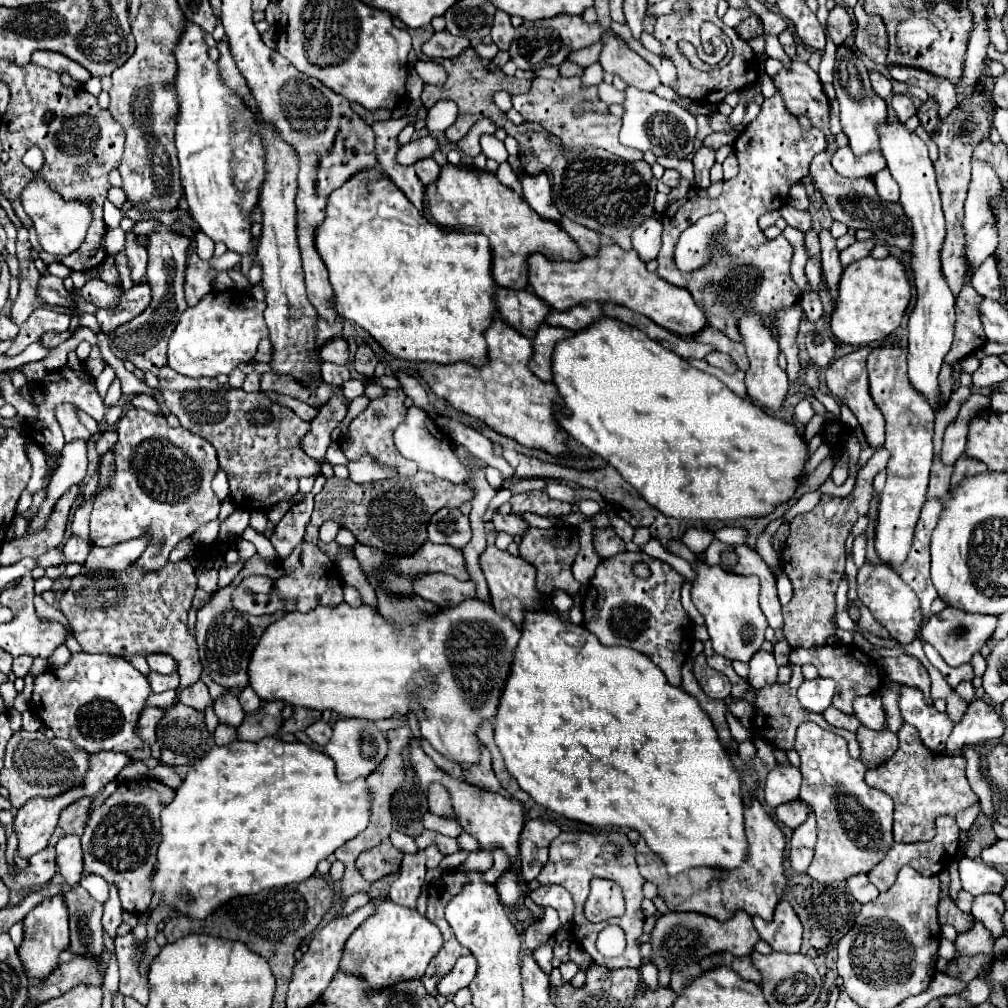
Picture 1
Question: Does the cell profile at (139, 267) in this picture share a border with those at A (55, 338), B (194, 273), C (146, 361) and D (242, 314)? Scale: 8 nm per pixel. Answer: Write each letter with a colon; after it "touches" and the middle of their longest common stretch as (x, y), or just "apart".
A: apart
B: apart
C: touches (146, 261)
D: apart

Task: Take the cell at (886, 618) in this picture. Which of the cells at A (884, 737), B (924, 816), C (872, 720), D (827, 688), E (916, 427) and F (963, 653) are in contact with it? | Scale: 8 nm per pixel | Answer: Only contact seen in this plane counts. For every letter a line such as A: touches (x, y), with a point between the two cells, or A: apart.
A: apart
B: apart
C: apart
D: apart
E: touches (891, 566)
F: touches (922, 626)

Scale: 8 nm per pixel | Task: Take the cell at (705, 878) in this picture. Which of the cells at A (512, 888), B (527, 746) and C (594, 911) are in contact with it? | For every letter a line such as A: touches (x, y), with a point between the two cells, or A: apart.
A: apart
B: touches (701, 866)
C: apart

